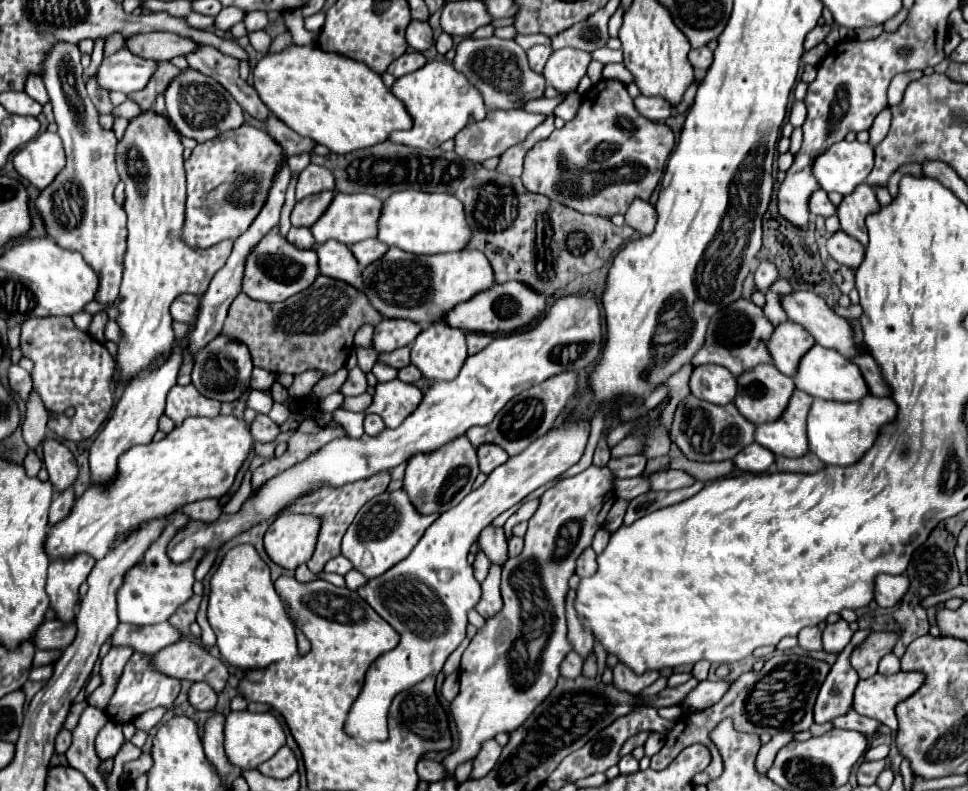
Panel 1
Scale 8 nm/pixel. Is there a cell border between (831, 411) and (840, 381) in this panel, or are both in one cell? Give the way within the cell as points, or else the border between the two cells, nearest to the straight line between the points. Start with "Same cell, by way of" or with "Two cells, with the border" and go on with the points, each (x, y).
Two cells, with the border (815, 399), (829, 401), (837, 400), (838, 402), (860, 402), (862, 398), (865, 398), (866, 396), (870, 395)

